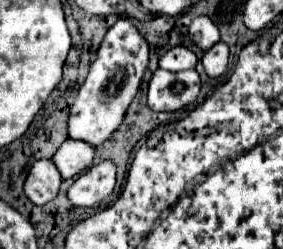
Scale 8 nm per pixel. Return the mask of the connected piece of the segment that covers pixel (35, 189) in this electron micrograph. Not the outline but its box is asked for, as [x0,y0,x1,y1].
[25,160,61,206]

